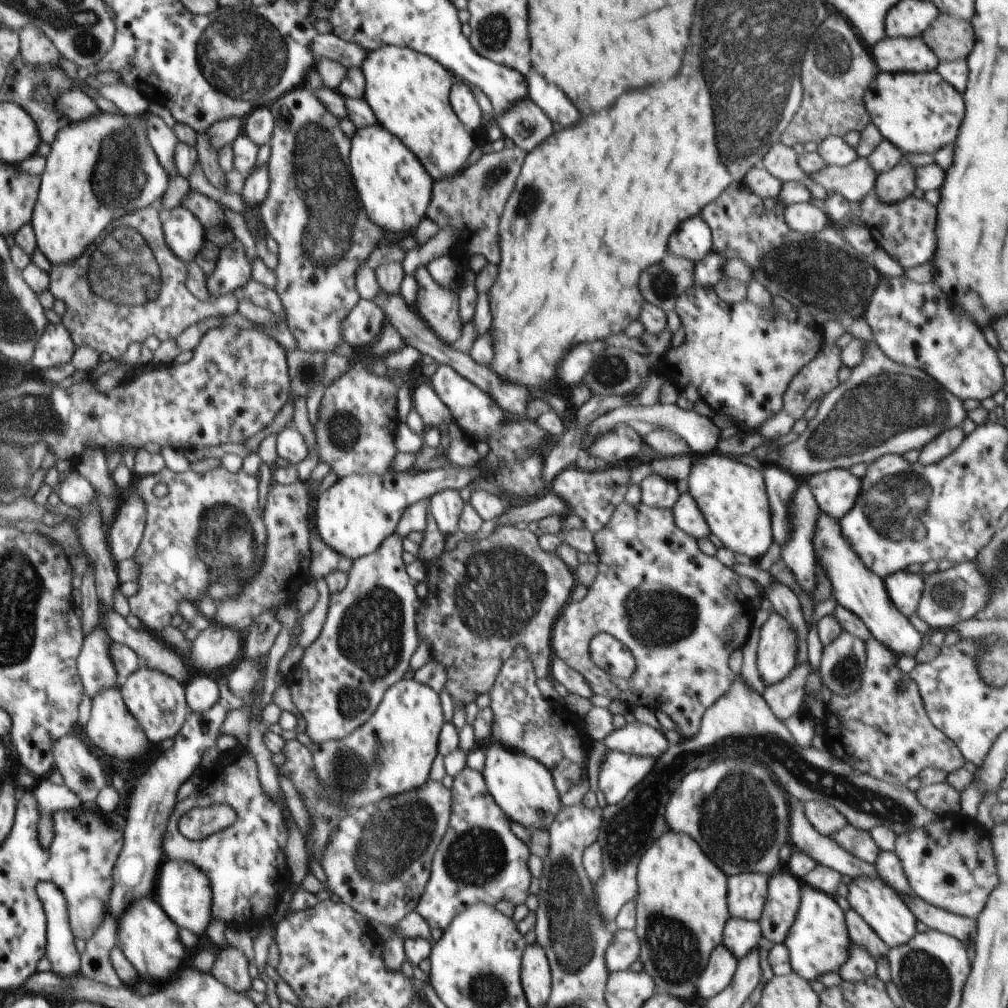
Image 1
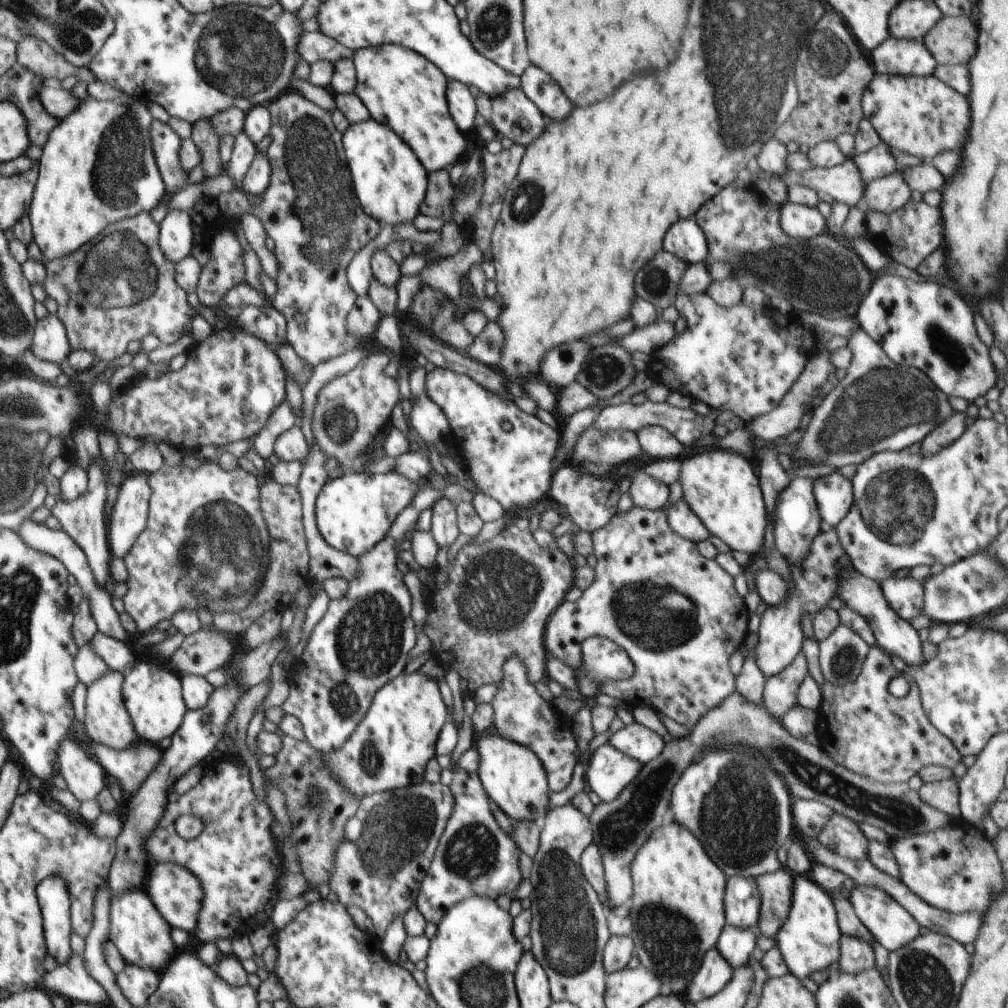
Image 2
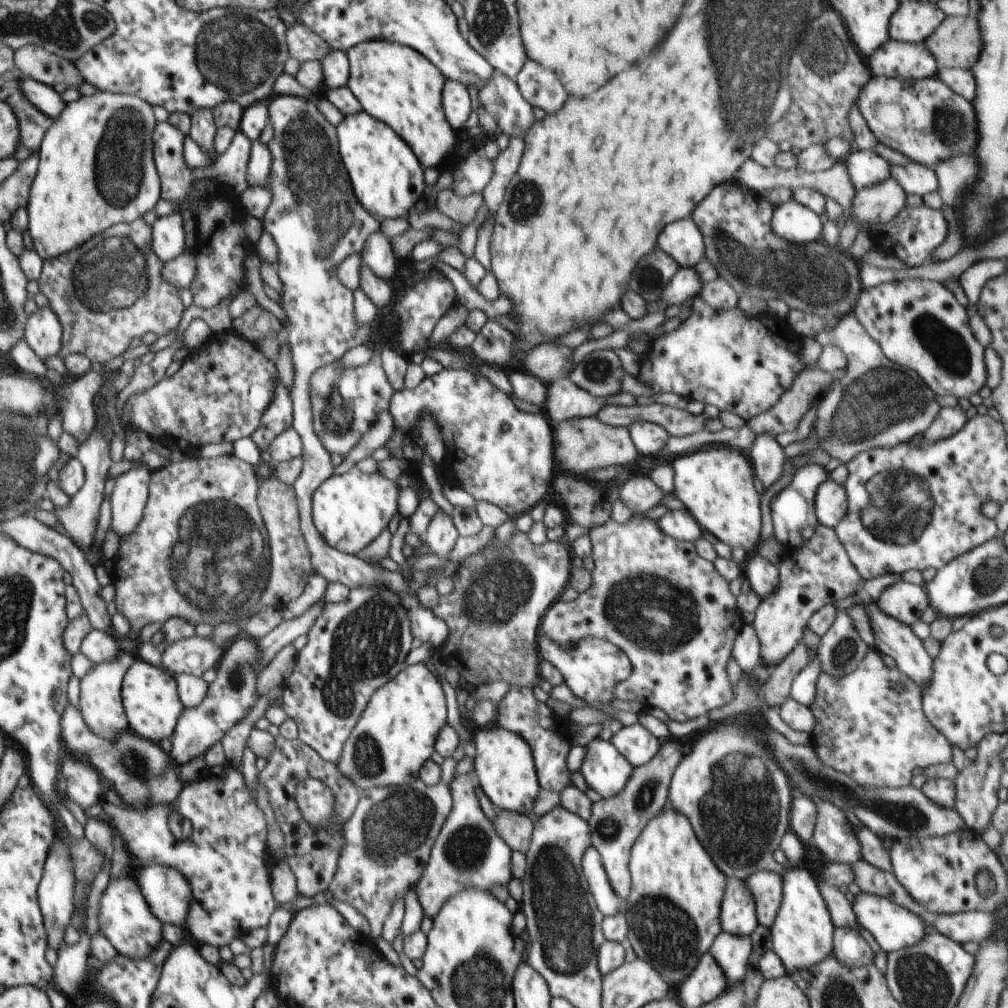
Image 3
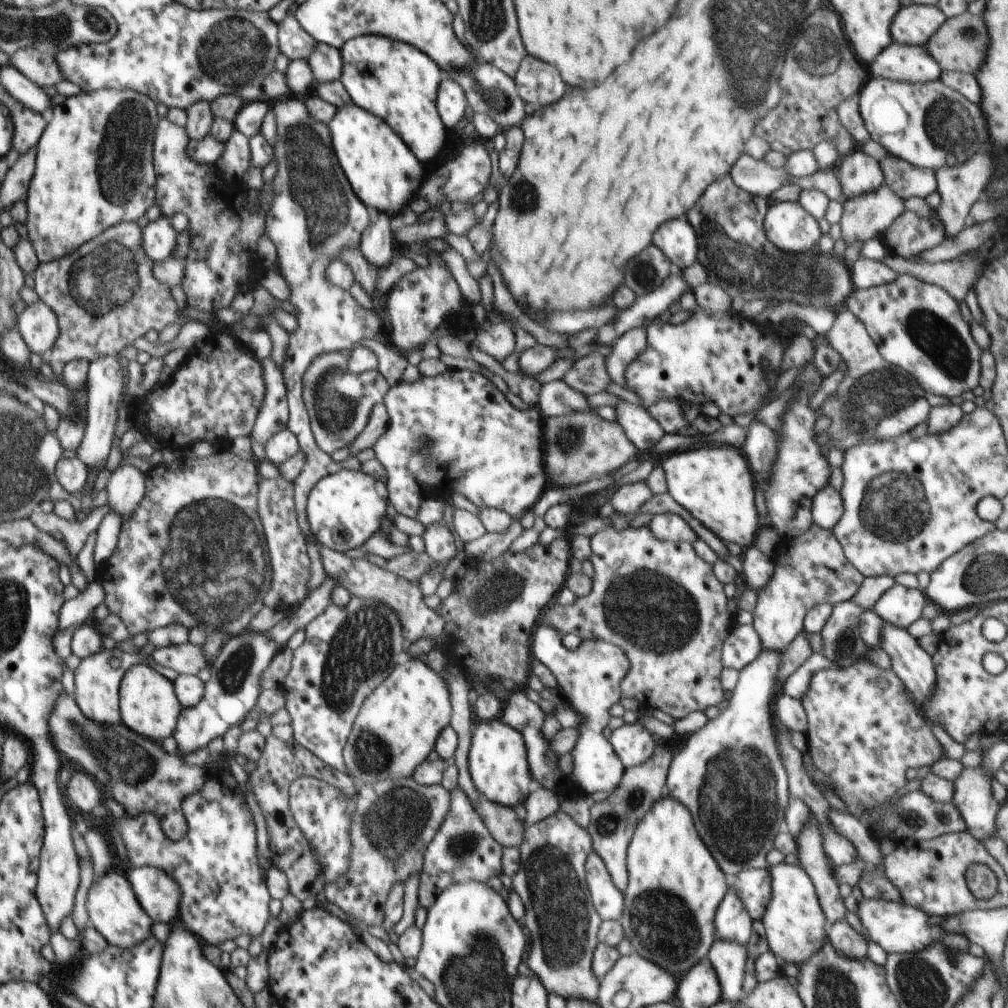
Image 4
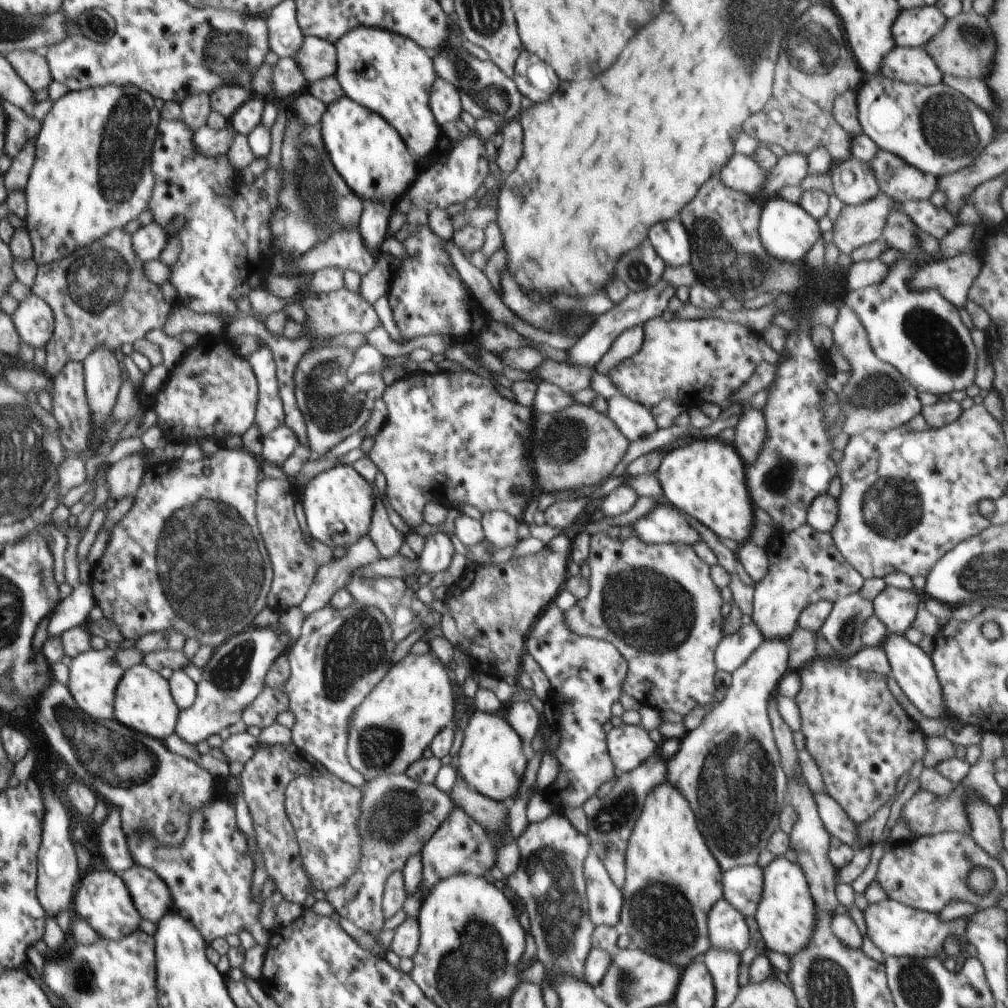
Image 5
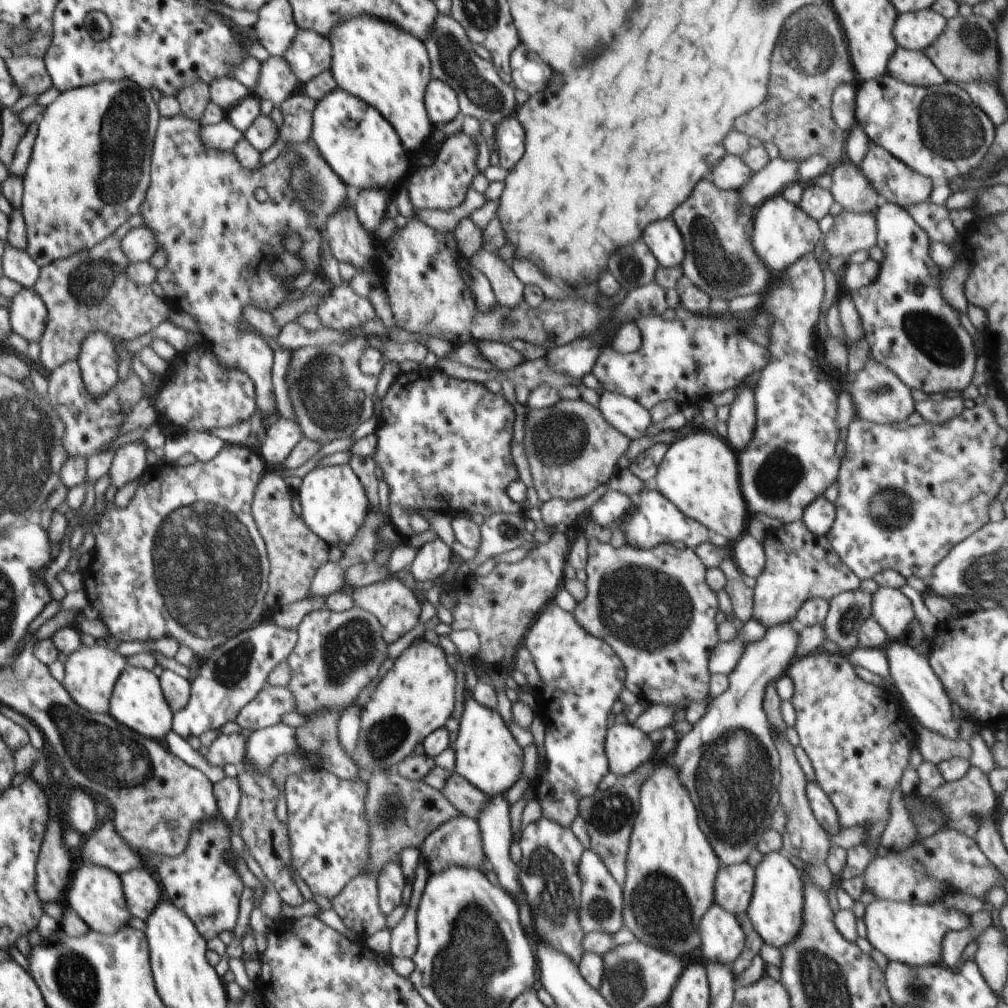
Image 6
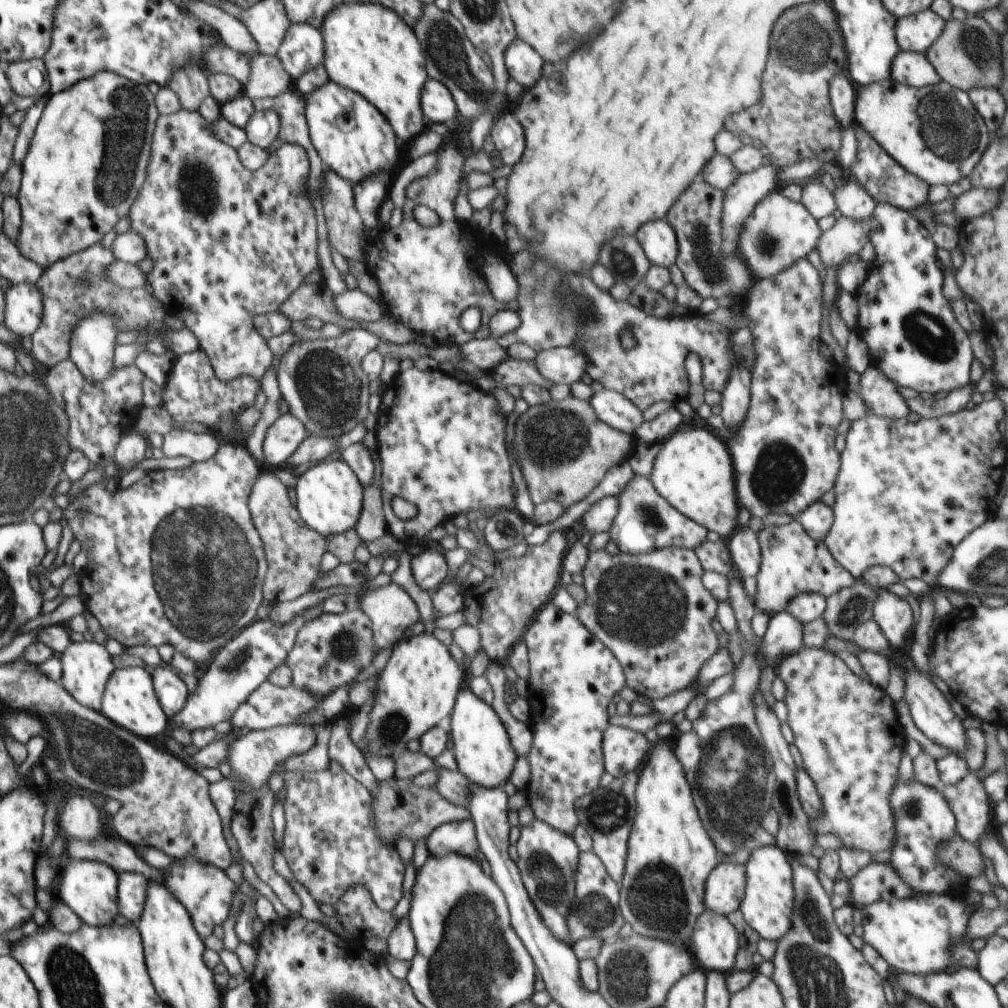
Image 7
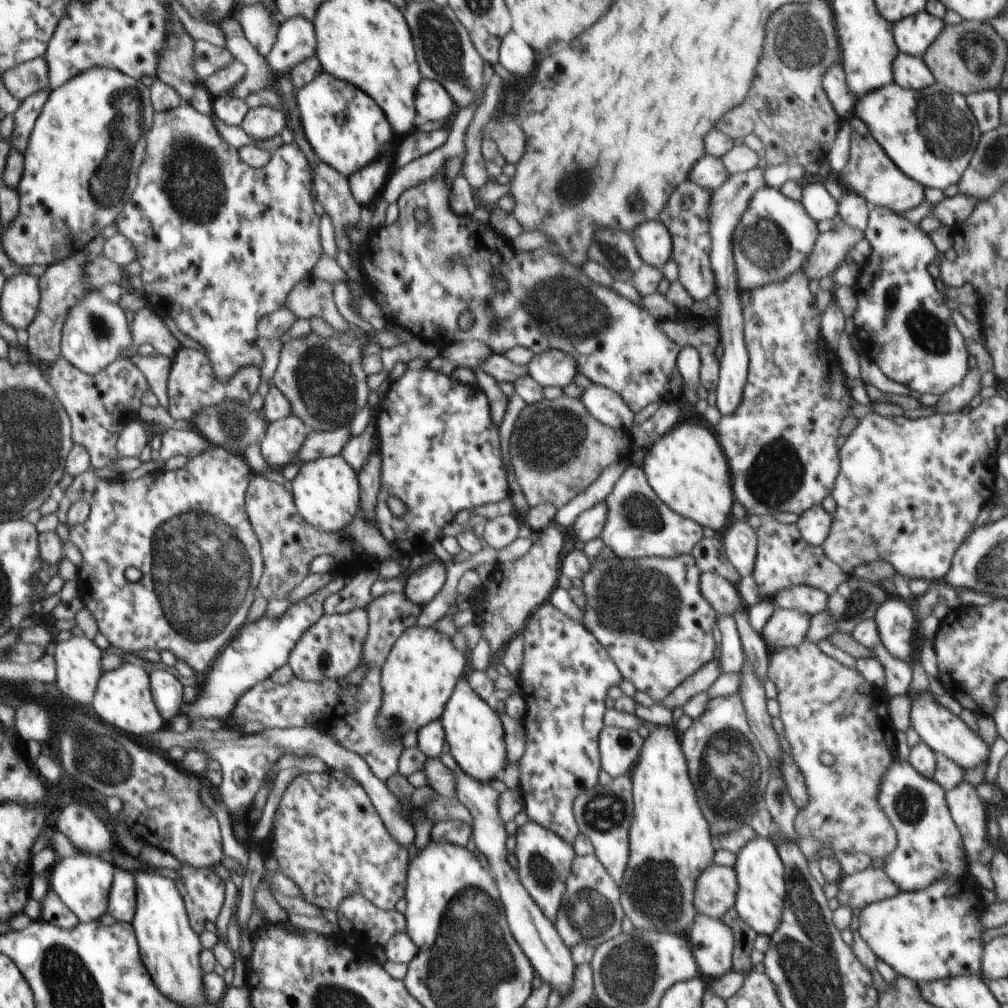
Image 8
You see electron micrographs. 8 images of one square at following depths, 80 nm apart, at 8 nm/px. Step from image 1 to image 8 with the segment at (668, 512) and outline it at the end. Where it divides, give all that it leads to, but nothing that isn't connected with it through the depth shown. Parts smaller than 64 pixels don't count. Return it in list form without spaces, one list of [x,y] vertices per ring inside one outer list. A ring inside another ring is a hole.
[[[690,554],[636,560],[620,557],[594,559],[588,572],[582,576],[582,589],[587,598],[582,624],[606,648],[623,680],[632,682],[638,692],[646,692],[656,704],[714,659],[716,642],[712,626],[717,622],[717,612],[702,596],[699,587],[701,573]]]

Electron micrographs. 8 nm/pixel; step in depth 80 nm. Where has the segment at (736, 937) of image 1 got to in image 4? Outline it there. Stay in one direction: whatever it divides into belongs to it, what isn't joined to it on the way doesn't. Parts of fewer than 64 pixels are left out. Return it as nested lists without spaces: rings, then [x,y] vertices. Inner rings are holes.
[[[716,939],[706,956],[716,971],[721,999],[737,1003],[742,1000],[743,978],[747,963],[747,945]]]

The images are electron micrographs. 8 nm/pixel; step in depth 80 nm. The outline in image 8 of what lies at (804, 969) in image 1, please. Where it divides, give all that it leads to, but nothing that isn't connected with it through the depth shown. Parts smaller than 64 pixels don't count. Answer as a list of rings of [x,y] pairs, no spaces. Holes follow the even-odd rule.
[[[757,836],[747,842],[737,853],[735,868],[739,891],[734,908],[740,918],[759,934],[772,936],[783,915],[783,902],[786,898],[785,866],[778,854],[777,846],[764,837]]]

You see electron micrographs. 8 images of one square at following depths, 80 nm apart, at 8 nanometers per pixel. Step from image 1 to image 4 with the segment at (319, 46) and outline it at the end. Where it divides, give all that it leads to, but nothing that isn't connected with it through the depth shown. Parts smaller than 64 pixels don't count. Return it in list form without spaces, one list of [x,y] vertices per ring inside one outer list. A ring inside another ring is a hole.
[[[291,3],[286,18],[277,23],[279,26],[279,47],[281,52],[291,61],[294,59],[307,59],[314,53],[318,41],[300,26],[294,15],[296,4]]]

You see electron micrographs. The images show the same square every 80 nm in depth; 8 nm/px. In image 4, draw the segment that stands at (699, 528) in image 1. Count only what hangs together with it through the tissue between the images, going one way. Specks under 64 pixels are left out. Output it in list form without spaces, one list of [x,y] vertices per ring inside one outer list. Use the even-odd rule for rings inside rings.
[[[655,514],[647,525],[651,533],[660,541],[689,542],[692,544],[699,536],[679,514]]]

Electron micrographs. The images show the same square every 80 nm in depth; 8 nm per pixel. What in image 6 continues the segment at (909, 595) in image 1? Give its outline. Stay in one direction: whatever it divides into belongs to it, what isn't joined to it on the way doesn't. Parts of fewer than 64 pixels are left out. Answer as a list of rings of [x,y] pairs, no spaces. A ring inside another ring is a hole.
[[[879,587],[872,595],[872,617],[894,642],[905,641],[915,613],[910,600],[899,589]]]

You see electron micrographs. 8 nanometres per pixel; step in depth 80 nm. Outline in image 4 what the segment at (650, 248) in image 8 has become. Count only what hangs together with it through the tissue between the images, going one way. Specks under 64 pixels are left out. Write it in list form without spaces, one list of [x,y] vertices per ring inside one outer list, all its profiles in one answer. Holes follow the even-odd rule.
[[[686,216],[662,224],[654,234],[654,244],[679,269],[684,270],[697,261],[698,235]]]

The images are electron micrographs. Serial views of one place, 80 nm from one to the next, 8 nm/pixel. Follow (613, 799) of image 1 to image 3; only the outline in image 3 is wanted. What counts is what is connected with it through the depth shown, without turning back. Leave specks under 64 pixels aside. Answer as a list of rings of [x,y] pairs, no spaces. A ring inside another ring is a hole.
[[[596,738],[586,747],[588,750],[580,771],[587,786],[603,799],[612,798],[625,787],[636,767],[616,750],[611,740]]]

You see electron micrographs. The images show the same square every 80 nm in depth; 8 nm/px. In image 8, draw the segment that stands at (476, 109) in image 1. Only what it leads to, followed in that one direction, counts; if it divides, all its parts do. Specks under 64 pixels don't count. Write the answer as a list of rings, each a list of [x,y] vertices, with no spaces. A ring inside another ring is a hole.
[[[423,78],[416,89],[415,109],[418,114],[415,124],[422,126],[432,120],[438,120],[442,124],[448,122],[457,107],[450,93],[442,84]]]

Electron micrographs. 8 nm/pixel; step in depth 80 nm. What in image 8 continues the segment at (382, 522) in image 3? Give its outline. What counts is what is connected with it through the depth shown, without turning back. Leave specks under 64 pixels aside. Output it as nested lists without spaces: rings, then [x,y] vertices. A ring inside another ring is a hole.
[[[341,454],[300,464],[300,471],[292,481],[294,502],[300,516],[314,528],[327,533],[340,533],[346,529],[359,510],[360,487],[357,475]]]

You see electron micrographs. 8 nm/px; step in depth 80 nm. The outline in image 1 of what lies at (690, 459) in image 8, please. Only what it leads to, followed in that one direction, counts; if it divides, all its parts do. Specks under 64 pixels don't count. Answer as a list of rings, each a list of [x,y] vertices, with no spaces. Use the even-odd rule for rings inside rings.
[[[720,452],[697,456],[688,477],[689,493],[696,499],[711,533],[732,552],[746,554],[756,562],[772,546],[771,510],[760,466],[745,465]]]

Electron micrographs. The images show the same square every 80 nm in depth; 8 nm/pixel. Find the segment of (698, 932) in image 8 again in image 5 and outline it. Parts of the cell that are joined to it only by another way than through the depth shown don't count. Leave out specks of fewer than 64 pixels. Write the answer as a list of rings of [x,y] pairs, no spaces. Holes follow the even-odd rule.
[[[722,897],[710,909],[707,918],[711,947],[741,953],[750,942],[746,917]]]

